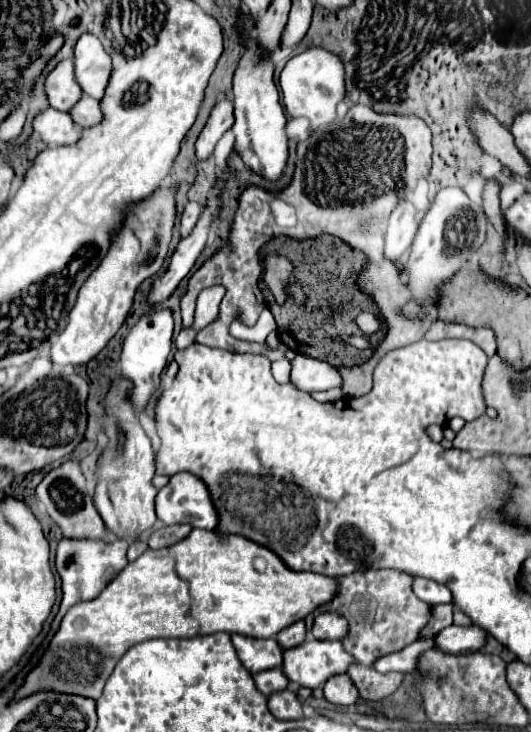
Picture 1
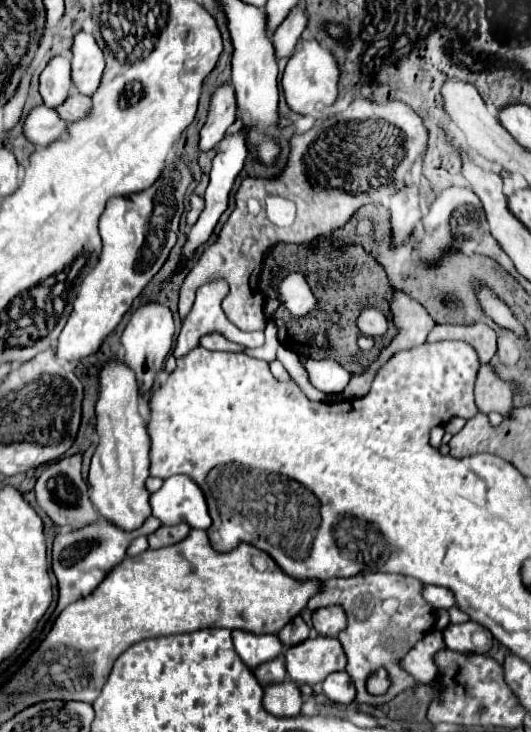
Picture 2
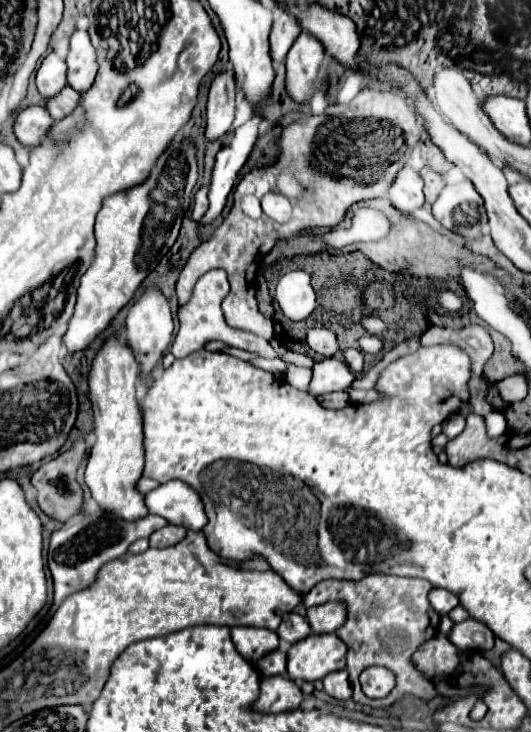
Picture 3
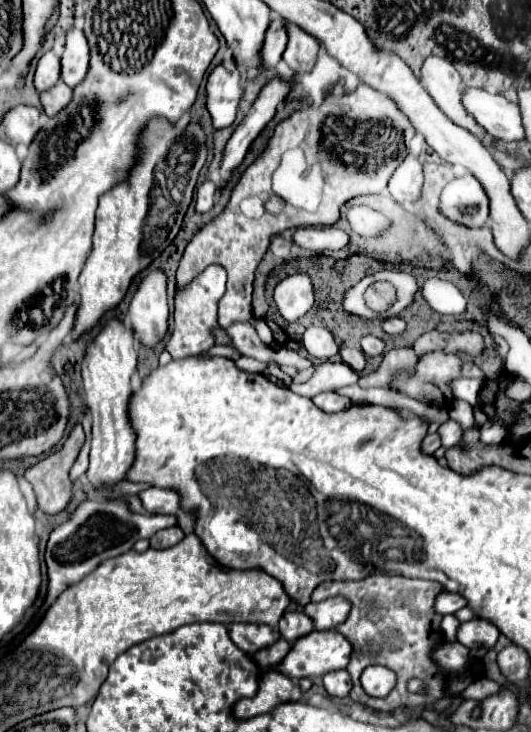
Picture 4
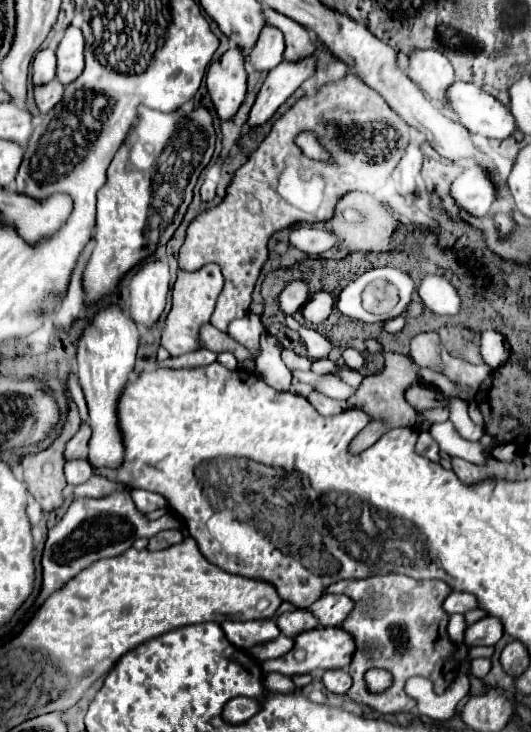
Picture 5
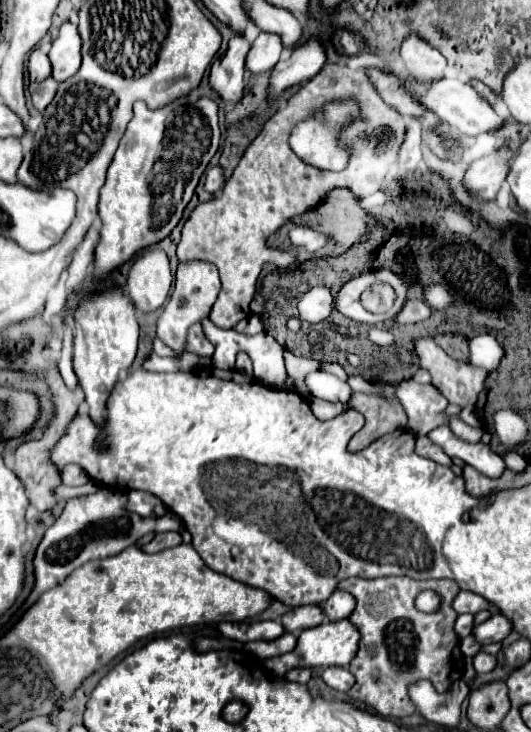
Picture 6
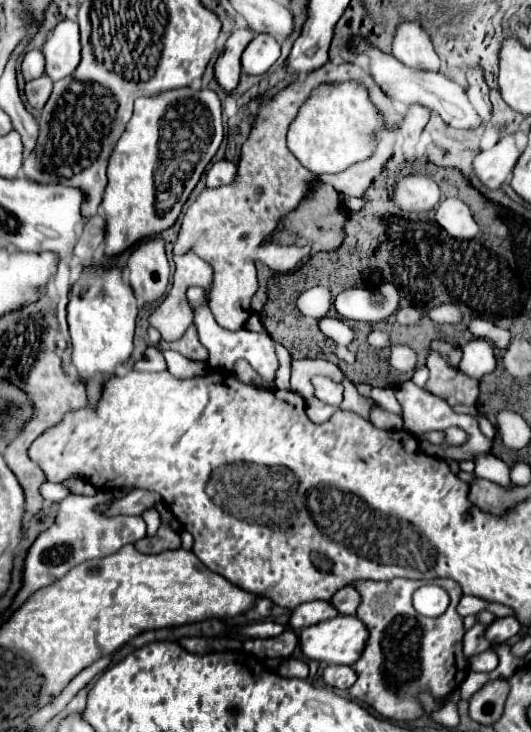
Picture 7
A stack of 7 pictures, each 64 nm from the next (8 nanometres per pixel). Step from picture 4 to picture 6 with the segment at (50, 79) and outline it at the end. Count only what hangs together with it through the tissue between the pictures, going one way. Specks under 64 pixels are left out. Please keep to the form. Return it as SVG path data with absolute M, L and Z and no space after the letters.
M34 48L30 54L28 70L30 70L30 82L40 82L44 78L50 78L52 62L48 60L48 52L44 52L42 48Z

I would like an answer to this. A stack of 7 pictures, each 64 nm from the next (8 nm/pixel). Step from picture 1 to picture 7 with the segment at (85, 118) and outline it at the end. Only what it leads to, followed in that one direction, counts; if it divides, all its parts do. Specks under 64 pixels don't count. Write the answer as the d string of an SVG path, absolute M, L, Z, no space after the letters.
M42 76L42 78L36 78L32 82L26 82L24 94L28 96L30 106L36 108L36 110L42 110L44 104L48 102L48 96L52 94L52 86L54 86L54 82L48 80L48 76Z

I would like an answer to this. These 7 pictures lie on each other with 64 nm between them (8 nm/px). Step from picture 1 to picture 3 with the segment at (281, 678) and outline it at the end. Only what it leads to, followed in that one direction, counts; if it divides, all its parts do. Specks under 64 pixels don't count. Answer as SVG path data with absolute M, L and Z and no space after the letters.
M276 650L276 652L266 654L264 658L260 658L256 662L256 670L260 672L262 678L286 674L286 654L282 650Z

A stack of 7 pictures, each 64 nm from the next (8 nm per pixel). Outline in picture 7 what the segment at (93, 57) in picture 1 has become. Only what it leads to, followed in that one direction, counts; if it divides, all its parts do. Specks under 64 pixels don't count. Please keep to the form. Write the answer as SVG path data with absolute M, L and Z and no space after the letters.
M62 20L52 36L44 44L46 74L58 82L70 76L80 64L80 36L78 24L72 20Z

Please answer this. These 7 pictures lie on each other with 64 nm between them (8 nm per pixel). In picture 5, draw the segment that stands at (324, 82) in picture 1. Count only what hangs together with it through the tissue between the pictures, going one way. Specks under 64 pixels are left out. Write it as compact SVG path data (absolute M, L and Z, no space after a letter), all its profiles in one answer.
M266 6L264 14L266 22L280 28L286 38L286 60L302 60L304 56L312 56L316 52L316 42L308 36L308 30L304 26Z

